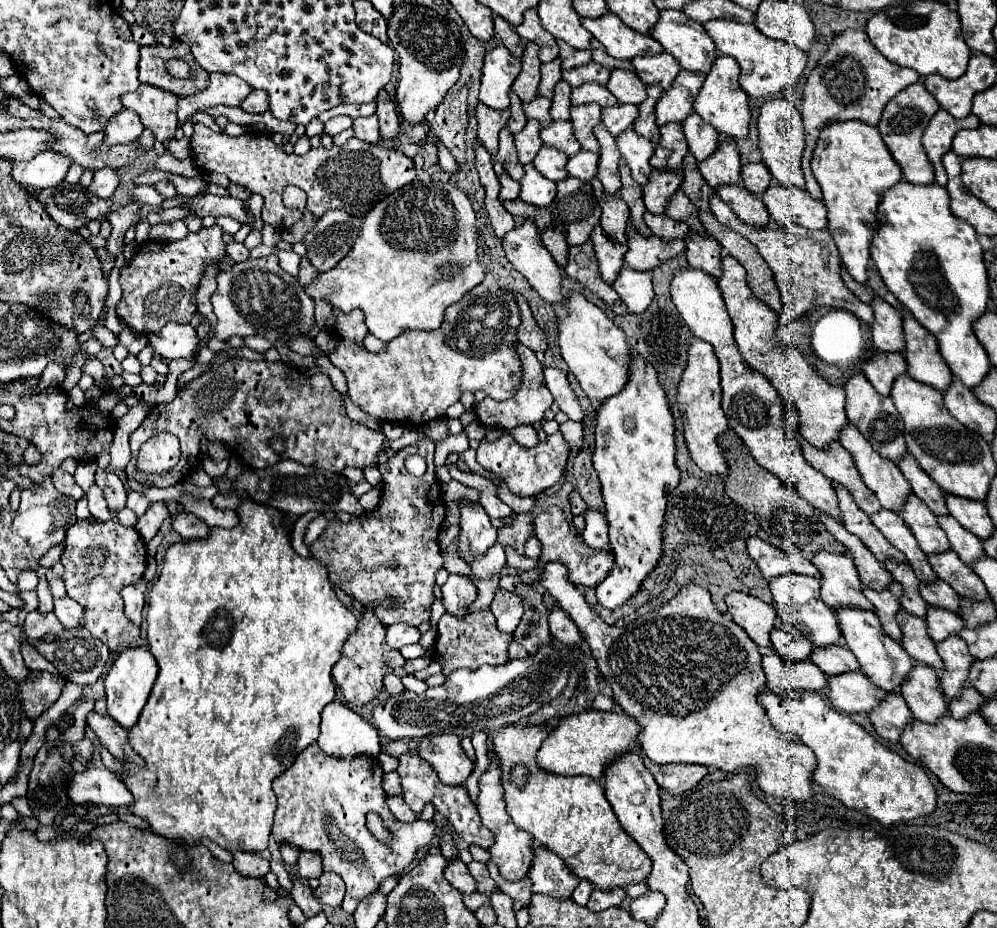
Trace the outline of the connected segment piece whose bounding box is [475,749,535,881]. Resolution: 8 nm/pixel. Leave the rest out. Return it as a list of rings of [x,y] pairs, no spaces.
[[[491,749],[487,751],[489,757],[489,767],[479,779],[479,797],[477,797],[477,813],[481,817],[481,823],[493,831],[495,843],[489,849],[493,863],[499,867],[501,877],[507,881],[519,881],[529,873],[529,863],[533,863],[533,843],[535,839],[527,833],[521,831],[511,823],[511,817],[505,811],[505,801],[503,801],[503,787],[501,787],[501,761],[497,759],[497,753]]]

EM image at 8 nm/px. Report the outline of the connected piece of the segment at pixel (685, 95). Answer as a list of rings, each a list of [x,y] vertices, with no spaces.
[[[681,71],[679,77],[673,81],[673,87],[661,95],[655,105],[657,125],[663,127],[665,123],[683,123],[693,113],[693,101],[697,91],[701,91],[705,83],[705,75]]]

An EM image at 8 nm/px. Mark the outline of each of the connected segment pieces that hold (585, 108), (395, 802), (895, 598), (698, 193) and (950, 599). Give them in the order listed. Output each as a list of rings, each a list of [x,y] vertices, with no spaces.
[[[587,103],[579,107],[571,107],[571,121],[575,129],[575,137],[583,149],[599,153],[597,137],[593,135],[593,127],[601,123],[601,107],[597,103]]]
[[[389,795],[387,797],[387,805],[391,809],[391,813],[399,819],[399,821],[415,821],[417,815],[409,809],[409,805],[403,801],[401,795]]]
[[[893,583],[889,589],[877,593],[873,589],[863,589],[865,597],[875,605],[875,611],[881,619],[881,625],[883,625],[883,631],[895,639],[895,641],[901,641],[901,629],[897,627],[897,611],[901,609],[901,585],[899,583]]]
[[[691,153],[685,157],[683,169],[685,169],[685,179],[683,179],[683,185],[681,185],[683,193],[691,199],[691,203],[699,211],[709,211],[709,199],[713,195],[713,189],[701,177],[697,161],[695,161],[695,157]]]
[[[939,579],[939,583],[933,585],[925,585],[921,583],[921,597],[931,605],[931,607],[939,607],[939,609],[949,609],[953,613],[961,613],[961,597],[953,591],[953,587],[945,581]]]

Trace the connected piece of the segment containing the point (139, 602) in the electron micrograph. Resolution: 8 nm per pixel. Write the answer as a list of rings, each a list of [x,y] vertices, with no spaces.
[[[145,583],[129,585],[121,591],[121,597],[125,601],[125,615],[129,617],[133,625],[141,625],[141,609],[145,605],[145,591],[147,591]]]

